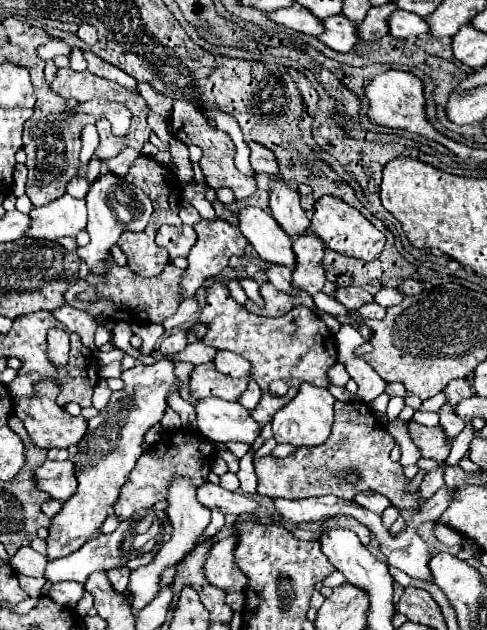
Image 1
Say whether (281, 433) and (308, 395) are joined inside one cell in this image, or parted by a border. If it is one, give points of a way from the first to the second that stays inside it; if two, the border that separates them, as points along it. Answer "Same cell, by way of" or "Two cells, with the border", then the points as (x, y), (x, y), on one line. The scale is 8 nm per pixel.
Same cell, by way of (283, 430)

